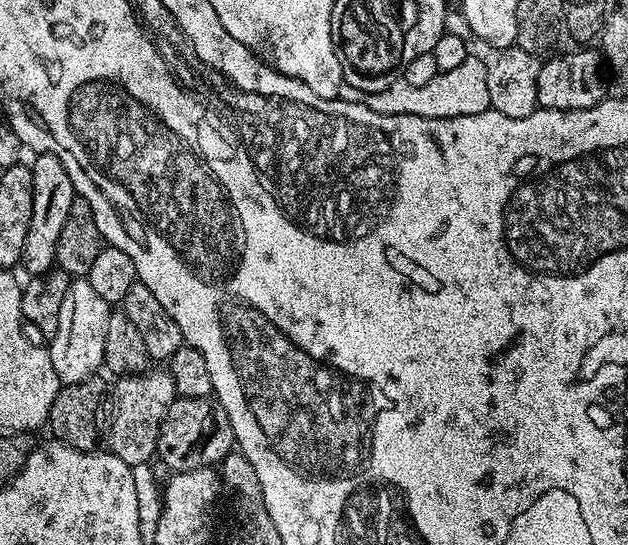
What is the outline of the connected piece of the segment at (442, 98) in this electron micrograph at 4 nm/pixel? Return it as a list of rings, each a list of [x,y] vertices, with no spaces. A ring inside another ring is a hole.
[[[470,57],[454,69],[440,71],[426,85],[410,85],[397,81],[391,87],[381,91],[363,91],[344,85],[340,88],[339,98],[348,103],[364,103],[374,113],[387,115],[413,115],[423,119],[445,119],[446,117],[470,117],[490,108],[490,89],[486,86],[488,63],[485,60]]]

